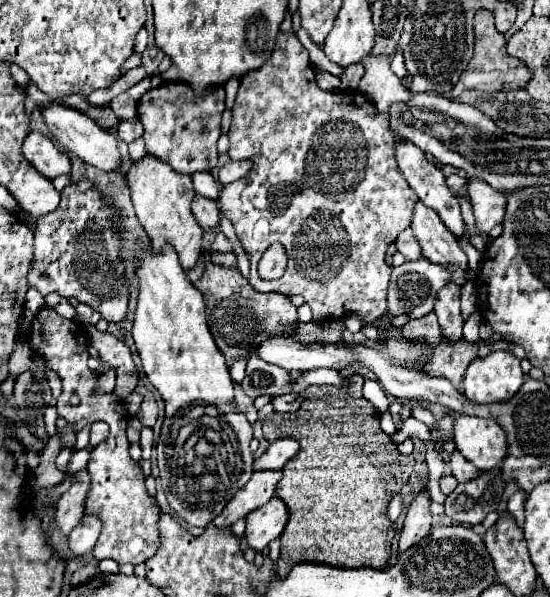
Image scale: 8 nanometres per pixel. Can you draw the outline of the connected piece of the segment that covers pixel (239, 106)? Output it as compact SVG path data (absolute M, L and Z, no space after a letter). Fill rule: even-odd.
M278 33L276 43L274 43L274 51L268 57L268 61L256 69L256 71L248 71L248 75L244 75L240 79L240 89L232 107L232 125L228 131L228 139L230 139L230 147L227 152L229 157L234 160L252 159L252 169L248 171L246 177L224 185L222 193L220 193L220 215L230 219L236 235L250 259L250 285L256 291L276 291L282 295L302 295L304 301L310 305L312 309L312 317L318 321L330 321L330 319L342 319L346 313L360 313L364 323L372 323L378 317L382 317L388 309L386 309L386 287L390 281L390 271L392 267L386 265L384 255L386 255L386 247L390 243L396 241L398 233L404 231L410 225L412 219L412 209L416 203L416 193L408 187L406 179L400 175L396 159L394 159L394 135L389 128L388 113L380 113L376 111L376 107L372 107L372 103L360 95L360 91L324 91L316 85L314 79L314 67L310 65L308 59L308 51L304 49L304 45L298 41L296 33ZM272 243L282 243L286 253L288 253L288 267L286 273L280 279L274 281L264 281L258 275L258 261L262 257L262 253L268 249L268 245Z

